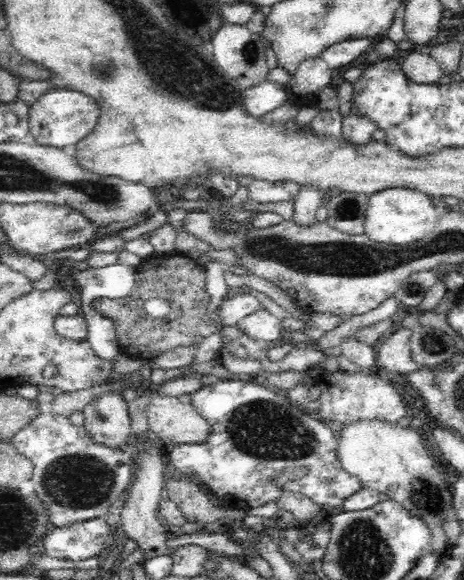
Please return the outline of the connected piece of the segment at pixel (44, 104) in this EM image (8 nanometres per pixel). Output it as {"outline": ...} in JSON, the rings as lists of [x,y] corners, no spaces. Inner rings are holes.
{"outline":[[[59,85],[46,91],[30,106],[29,131],[37,144],[62,148],[74,145],[92,133],[100,114],[99,105],[93,97]]]}

